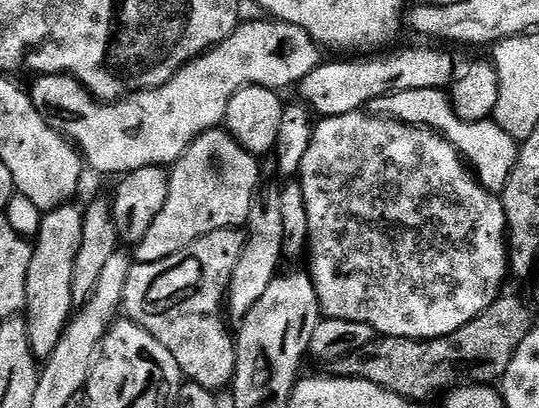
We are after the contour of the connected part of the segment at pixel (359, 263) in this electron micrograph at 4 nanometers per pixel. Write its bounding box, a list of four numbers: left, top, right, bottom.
[300,112,510,338]

